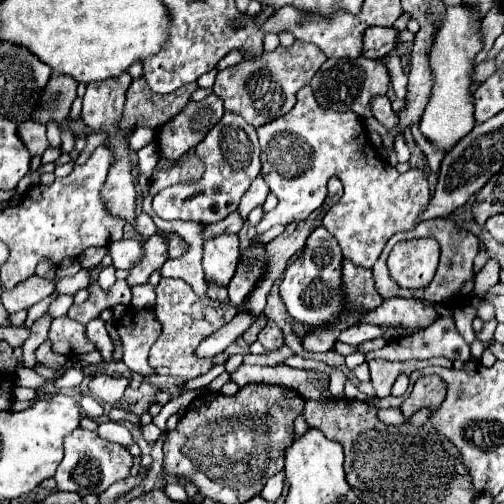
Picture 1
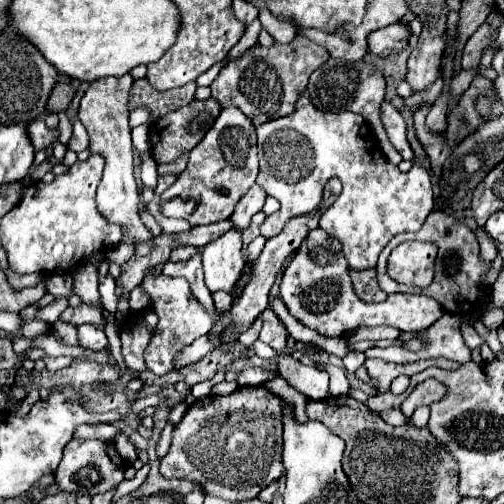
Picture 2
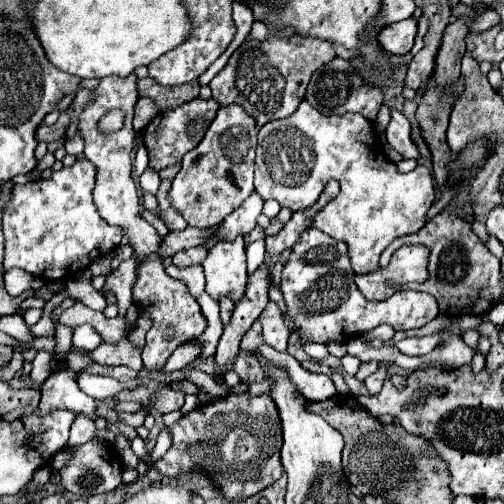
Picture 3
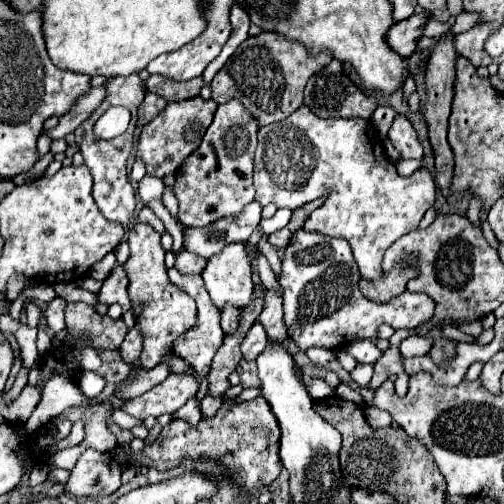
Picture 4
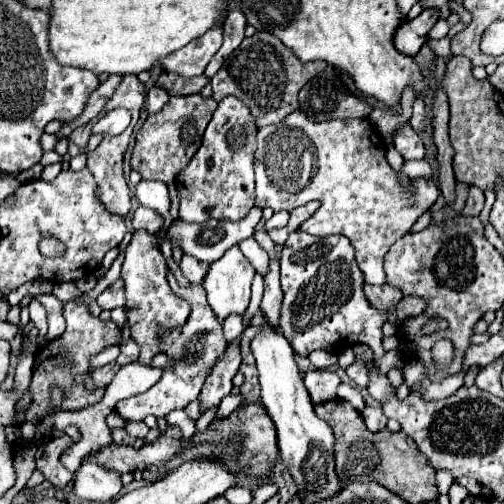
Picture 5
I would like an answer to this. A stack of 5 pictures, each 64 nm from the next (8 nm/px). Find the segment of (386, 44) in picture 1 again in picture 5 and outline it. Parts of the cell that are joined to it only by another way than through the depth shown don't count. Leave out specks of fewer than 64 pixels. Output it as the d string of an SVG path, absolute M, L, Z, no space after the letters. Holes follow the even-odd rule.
M434 8L422 10L420 16L416 16L414 20L406 20L394 36L394 46L408 56L414 56L428 40L428 32L432 30L432 26L438 22L440 12L436 12Z

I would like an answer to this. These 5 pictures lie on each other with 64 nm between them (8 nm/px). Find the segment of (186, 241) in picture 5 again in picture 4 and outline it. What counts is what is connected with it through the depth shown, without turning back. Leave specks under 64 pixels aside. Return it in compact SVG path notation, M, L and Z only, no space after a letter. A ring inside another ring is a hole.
M258 202L248 204L242 214L234 218L222 218L216 224L208 224L204 228L188 228L184 226L184 250L210 260L224 248L224 244L246 242L254 228L260 224L262 206Z

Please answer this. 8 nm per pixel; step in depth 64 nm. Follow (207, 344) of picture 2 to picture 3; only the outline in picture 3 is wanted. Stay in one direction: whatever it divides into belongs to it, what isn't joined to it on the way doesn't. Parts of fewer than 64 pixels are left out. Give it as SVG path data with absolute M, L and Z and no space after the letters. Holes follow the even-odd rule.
M194 344L192 346L180 346L168 360L166 360L166 366L164 366L164 370L160 370L162 374L170 374L170 372L176 372L176 370L180 370L180 368L184 368L186 364L190 364L192 360L194 360L194 356L198 354L198 350L194 348Z

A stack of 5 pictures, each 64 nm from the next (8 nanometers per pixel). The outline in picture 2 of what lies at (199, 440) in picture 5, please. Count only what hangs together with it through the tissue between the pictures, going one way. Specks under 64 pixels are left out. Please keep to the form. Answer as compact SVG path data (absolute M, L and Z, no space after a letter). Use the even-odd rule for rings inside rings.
M244 386L230 396L206 396L196 400L182 422L174 426L172 446L160 460L160 473L165 478L188 478L198 482L208 494L242 502L252 500L268 484L276 482L282 474L282 400L262 386Z

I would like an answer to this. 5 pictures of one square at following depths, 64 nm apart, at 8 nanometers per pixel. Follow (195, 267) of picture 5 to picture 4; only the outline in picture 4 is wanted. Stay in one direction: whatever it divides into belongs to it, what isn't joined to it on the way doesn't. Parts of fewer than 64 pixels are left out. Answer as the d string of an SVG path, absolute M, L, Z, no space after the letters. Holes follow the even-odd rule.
M182 250L178 256L176 256L176 270L180 270L182 274L202 274L202 270L204 270L204 264L206 264L206 260L204 258L200 258L200 256L194 256L194 254L190 254L190 252L186 252L186 250Z

